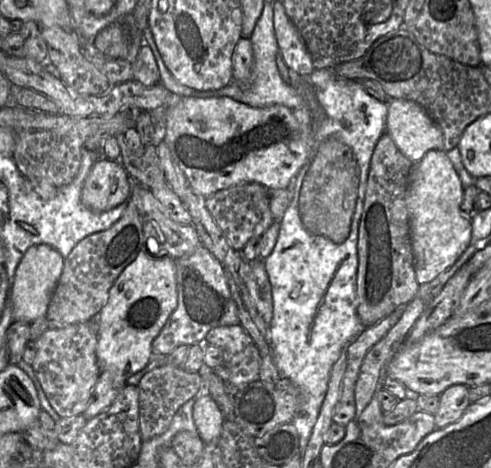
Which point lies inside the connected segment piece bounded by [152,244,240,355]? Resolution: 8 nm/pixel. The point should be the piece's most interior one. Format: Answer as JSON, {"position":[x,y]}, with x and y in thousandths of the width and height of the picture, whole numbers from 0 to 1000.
{"position":[415,639]}

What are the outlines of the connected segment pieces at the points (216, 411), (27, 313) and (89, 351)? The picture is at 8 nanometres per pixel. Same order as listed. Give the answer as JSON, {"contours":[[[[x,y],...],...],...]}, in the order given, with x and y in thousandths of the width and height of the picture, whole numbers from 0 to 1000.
{"contours":[[[[409,838],[395,863],[393,893],[415,949],[440,938],[452,919],[456,889],[444,863],[422,840]]],[[[96,521],[61,528],[33,575],[24,609],[26,684],[65,690],[94,677],[100,647],[128,579],[132,551]]],[[[179,688],[98,701],[75,726],[69,795],[108,874],[124,893],[167,887],[200,816],[198,707]]]]}

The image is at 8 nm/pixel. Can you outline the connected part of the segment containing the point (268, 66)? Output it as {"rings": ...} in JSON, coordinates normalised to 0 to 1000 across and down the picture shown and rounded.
{"rings":[[[540,2],[534,28],[509,79],[515,107],[515,141],[507,175],[483,177],[481,173],[470,173],[464,182],[444,192],[415,197],[401,194],[365,177],[338,143],[324,107],[310,107],[326,156],[326,177],[348,199],[367,207],[426,209],[456,205],[521,231],[568,222],[591,231],[595,237],[611,231],[625,233],[617,212],[587,179],[591,147],[582,141],[570,115],[558,66],[556,36],[556,4]]]}

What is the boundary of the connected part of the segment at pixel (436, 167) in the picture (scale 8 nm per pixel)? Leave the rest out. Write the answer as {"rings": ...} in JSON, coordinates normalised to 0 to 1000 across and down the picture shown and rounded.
{"rings":[[[878,321],[855,344],[841,348],[825,427],[853,609],[878,603],[914,575],[961,521],[961,472],[937,449],[943,408],[937,380],[906,325]]]}

